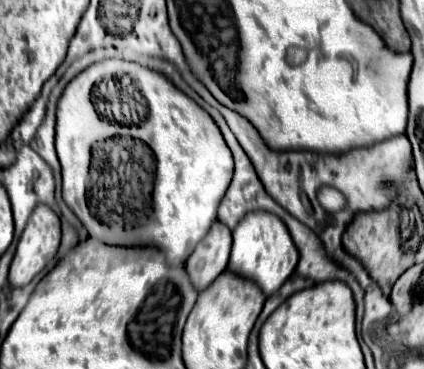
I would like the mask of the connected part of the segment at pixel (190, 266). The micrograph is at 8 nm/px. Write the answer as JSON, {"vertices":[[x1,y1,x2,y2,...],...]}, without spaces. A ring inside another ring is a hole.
{"vertices":[[219,221,213,223,211,231,197,245,193,255,185,261,185,273,193,287,201,293,217,275,223,273,231,251,231,231]]}

